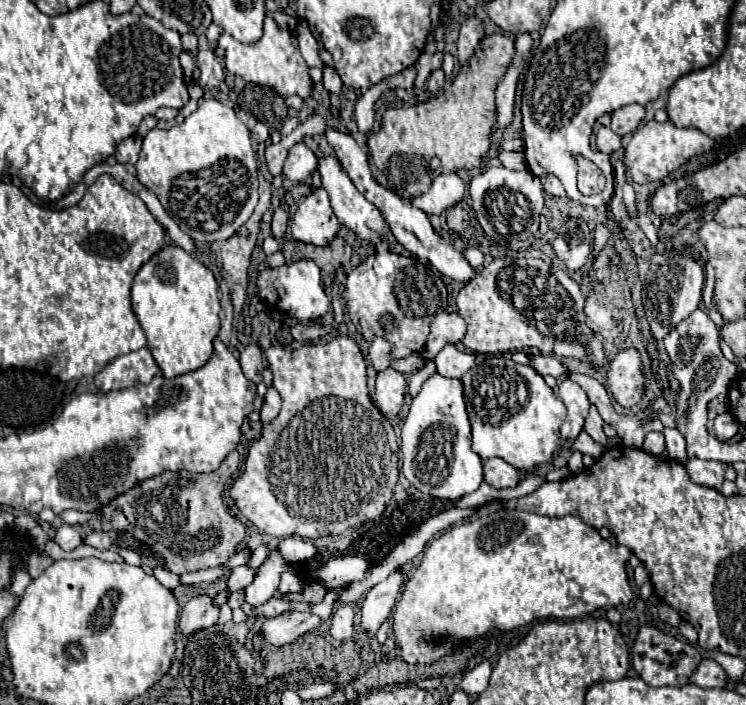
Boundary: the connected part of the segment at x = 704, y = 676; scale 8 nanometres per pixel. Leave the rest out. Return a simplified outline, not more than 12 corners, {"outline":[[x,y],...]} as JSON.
{"outline":[[703,659],[689,677],[699,687],[725,687],[727,673]]}

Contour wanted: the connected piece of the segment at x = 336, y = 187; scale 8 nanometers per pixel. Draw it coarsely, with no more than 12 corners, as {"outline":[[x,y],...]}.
{"outline":[[331,155],[317,171],[337,219],[381,241],[385,219]]}

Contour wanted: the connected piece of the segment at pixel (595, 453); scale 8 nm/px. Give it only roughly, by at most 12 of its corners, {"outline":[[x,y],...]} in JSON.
{"outline":[[585,431],[579,433],[573,449],[593,459],[605,453]]}

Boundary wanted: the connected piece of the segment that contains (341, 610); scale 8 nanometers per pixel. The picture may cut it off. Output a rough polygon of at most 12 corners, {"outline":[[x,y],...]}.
{"outline":[[343,603],[331,617],[331,637],[353,637],[353,607]]}

